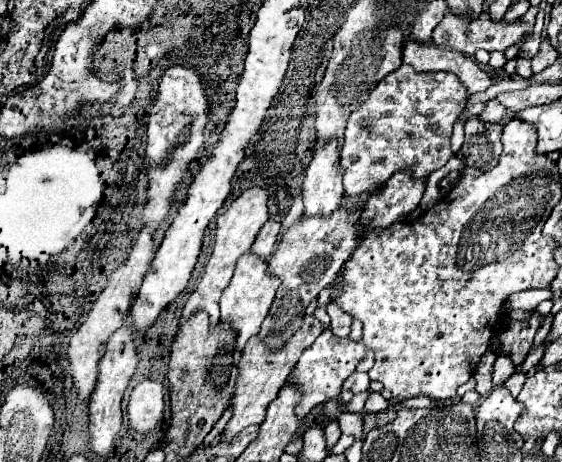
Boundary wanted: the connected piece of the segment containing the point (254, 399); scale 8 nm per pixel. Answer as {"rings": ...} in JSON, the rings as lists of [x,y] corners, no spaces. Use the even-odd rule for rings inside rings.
{"rings":[[[305,316],[303,318],[303,324],[301,328],[297,328],[297,332],[283,344],[281,350],[269,350],[261,338],[253,336],[247,346],[243,348],[243,354],[241,354],[241,374],[239,374],[239,380],[237,380],[237,390],[235,390],[235,396],[233,396],[233,402],[231,406],[235,408],[233,410],[233,418],[229,420],[227,428],[223,430],[221,434],[221,440],[231,440],[235,438],[243,428],[247,426],[253,426],[253,424],[261,424],[265,420],[265,414],[267,414],[267,406],[277,398],[281,386],[285,384],[287,376],[291,374],[293,366],[297,364],[297,358],[301,356],[301,352],[305,348],[309,348],[315,338],[321,334],[321,324],[317,322],[315,316]]]}

